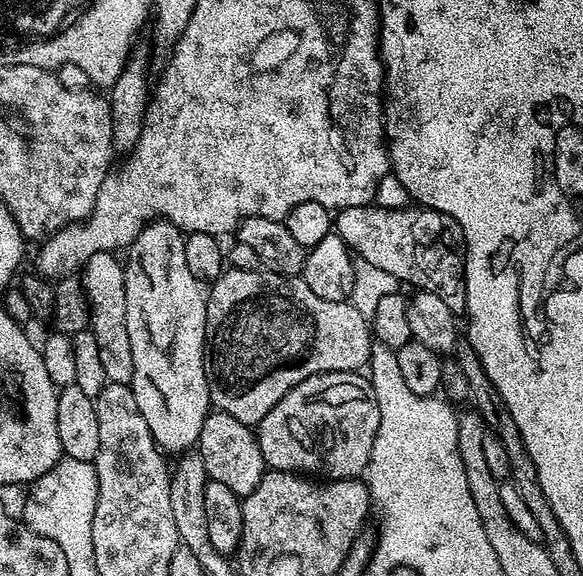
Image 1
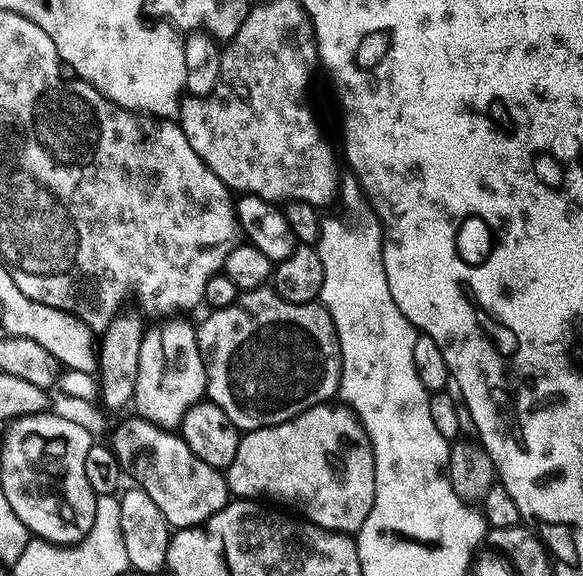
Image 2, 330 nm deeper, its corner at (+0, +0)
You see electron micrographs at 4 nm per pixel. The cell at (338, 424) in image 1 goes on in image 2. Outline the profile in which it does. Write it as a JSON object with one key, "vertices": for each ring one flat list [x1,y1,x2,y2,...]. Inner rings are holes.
{"vertices":[[340,402,316,404,281,424,244,432,238,442,238,454,234,454,234,462,226,469,226,479,233,497,259,501,260,496,269,496,272,500,285,500,293,504,308,523,349,534,359,532,362,522,366,522,376,493,372,443,356,413]]}

